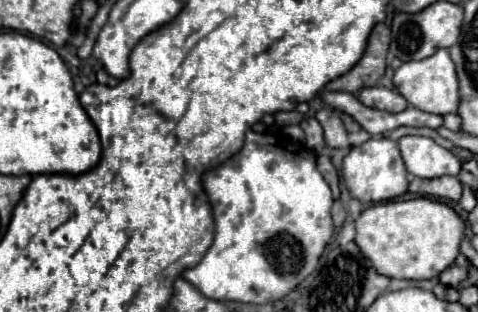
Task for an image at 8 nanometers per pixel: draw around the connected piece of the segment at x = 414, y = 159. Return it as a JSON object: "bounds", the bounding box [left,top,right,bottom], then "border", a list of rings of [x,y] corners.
{"bounds":[398,135,460,179],"border":[[[406,135],[398,141],[398,147],[408,173],[416,177],[432,179],[440,175],[458,175],[460,171],[458,157],[430,137]]]}

